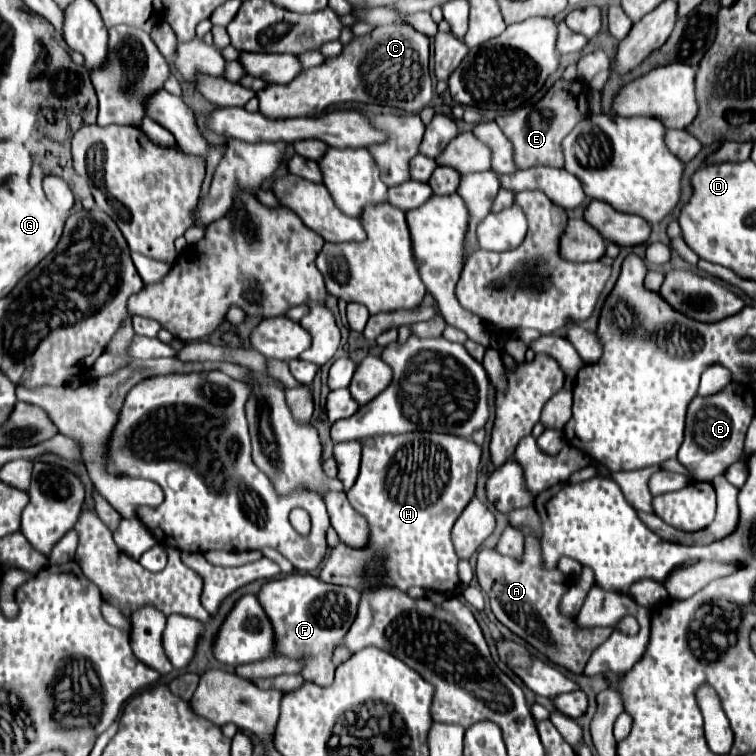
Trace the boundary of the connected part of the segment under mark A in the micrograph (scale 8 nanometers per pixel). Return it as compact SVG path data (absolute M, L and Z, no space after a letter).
M535 541L525 543L525 555L521 563L511 557L499 555L495 549L481 549L477 553L475 573L481 589L489 597L495 617L509 631L513 631L515 635L531 643L537 651L547 655L553 663L573 673L581 673L585 669L585 663L591 657L593 649L599 647L613 631L610 627L575 629L575 621L567 621L567 617L559 613L559 597L563 597L563 593L567 591L569 579L559 569L545 571L541 567L539 545L535 545Z

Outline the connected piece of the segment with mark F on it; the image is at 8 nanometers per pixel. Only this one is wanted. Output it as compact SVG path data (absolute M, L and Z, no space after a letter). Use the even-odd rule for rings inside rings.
M291 573L283 579L265 581L257 599L275 625L275 639L279 641L277 653L287 657L307 657L307 665L303 669L305 681L329 685L336 669L331 663L331 655L355 621L361 599L359 591L323 583L309 573Z

